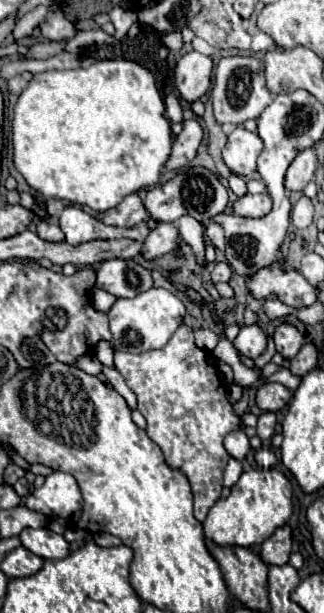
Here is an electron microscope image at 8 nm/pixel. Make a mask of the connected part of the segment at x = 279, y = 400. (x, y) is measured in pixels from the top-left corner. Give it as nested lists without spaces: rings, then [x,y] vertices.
[[[266,383],[256,393],[256,405],[262,411],[280,411],[292,399],[292,391],[280,383]]]

